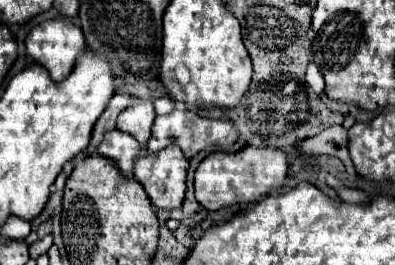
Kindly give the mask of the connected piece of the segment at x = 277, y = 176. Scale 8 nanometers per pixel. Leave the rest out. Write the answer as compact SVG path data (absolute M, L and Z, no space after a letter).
M245 147L237 153L209 153L195 171L195 197L197 201L211 211L217 211L225 205L233 203L257 203L265 195L269 195L271 189L277 189L283 185L287 175L287 155L283 149L277 147Z

